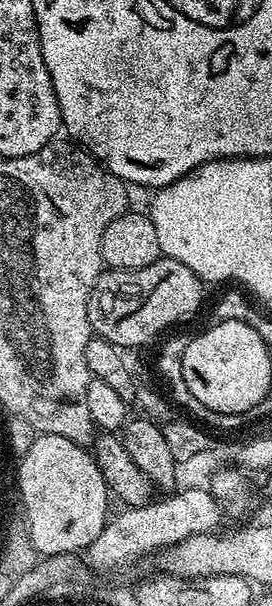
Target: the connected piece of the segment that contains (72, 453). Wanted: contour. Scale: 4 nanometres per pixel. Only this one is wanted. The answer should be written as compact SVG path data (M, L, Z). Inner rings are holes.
M43 433L34 436L31 447L20 454L17 465L16 492L26 508L26 523L29 525L29 539L42 558L63 555L64 553L80 554L88 550L89 545L101 534L110 520L109 501L111 494L103 475L97 466L97 458L84 445L71 443L63 435Z

